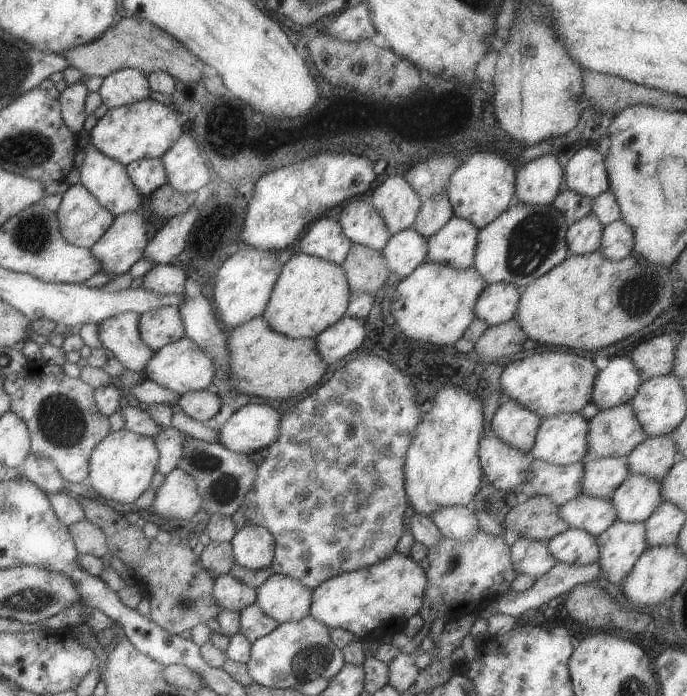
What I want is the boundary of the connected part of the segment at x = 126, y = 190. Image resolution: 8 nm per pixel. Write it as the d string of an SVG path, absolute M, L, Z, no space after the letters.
M91 142L84 152L86 157L81 167L81 184L115 217L138 210L144 195L130 180L126 167L102 154Z

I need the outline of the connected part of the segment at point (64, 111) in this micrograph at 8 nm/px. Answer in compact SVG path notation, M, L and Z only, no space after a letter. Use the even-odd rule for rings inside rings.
M78 82L67 86L59 96L62 118L66 126L77 136L84 128L84 121L88 116L85 109L88 93L86 83Z

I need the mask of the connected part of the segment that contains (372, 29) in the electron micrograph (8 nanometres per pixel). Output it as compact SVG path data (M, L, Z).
M360 4L345 10L330 24L325 33L334 35L344 41L359 41L370 39L377 30L371 19L369 4Z

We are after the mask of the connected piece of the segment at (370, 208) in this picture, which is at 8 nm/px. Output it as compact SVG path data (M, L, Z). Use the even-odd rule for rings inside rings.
M359 199L348 202L342 208L339 223L346 238L377 251L388 244L392 235L381 212L374 205Z

